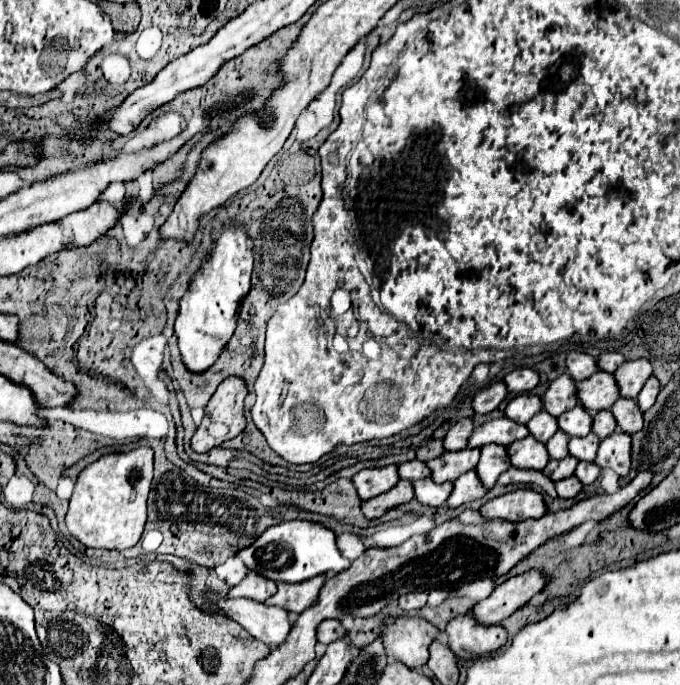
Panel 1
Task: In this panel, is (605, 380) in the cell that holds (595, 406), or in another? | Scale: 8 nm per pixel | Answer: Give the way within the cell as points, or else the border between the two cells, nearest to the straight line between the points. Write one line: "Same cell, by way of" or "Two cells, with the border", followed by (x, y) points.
Same cell, by way of (602, 387)

